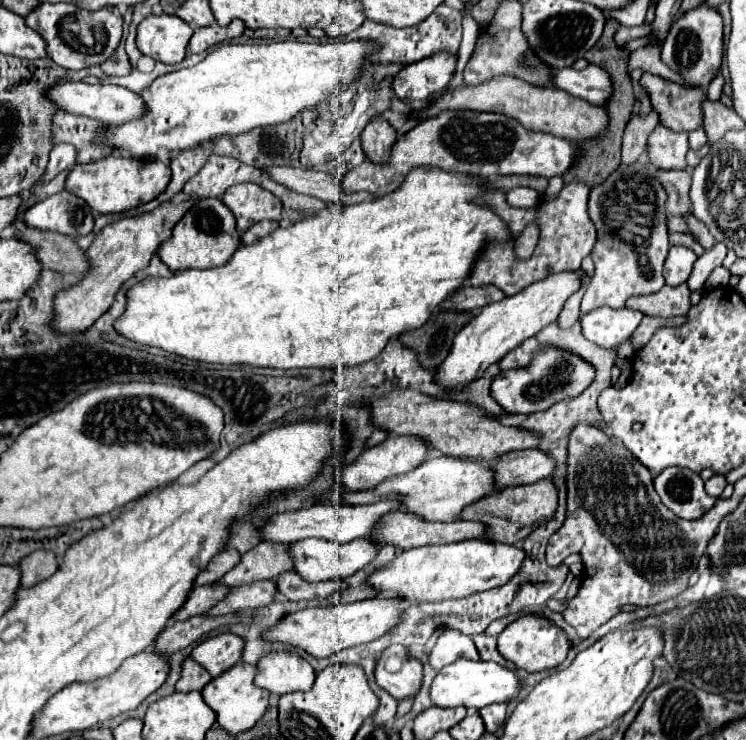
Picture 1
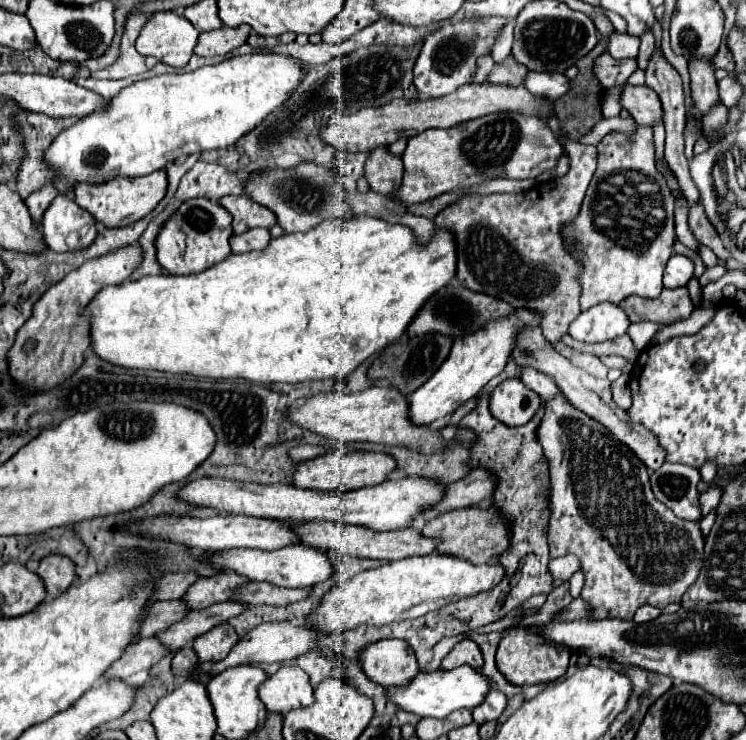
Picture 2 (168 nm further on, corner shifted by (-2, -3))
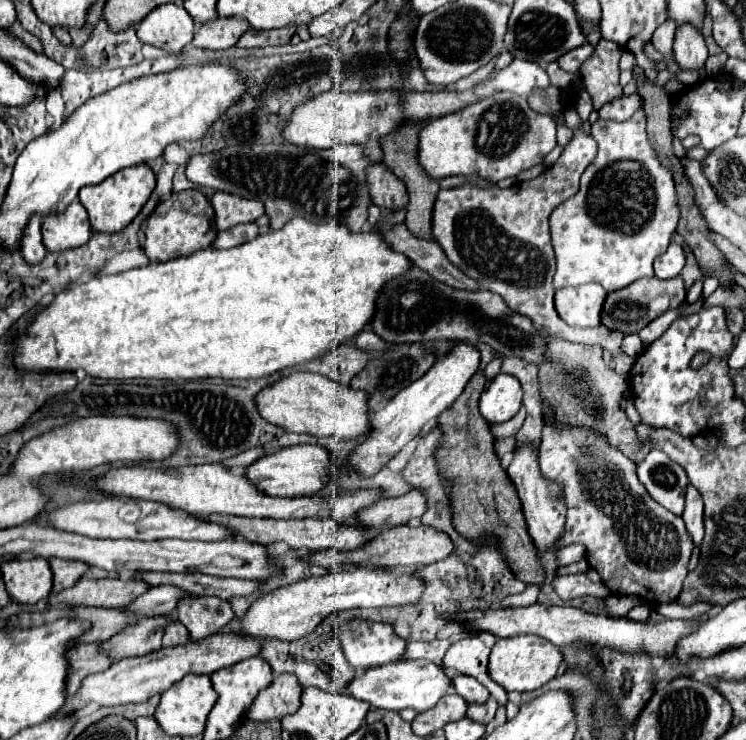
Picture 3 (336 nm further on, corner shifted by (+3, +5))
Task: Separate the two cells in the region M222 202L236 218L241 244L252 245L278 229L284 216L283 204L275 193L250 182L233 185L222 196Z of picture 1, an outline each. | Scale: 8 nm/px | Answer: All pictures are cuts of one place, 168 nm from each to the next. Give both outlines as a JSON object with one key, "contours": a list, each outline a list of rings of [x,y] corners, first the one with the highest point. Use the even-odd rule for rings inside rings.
{"contours":[[[[250,182],[233,185],[221,200],[234,214],[239,232],[246,232],[260,221],[280,222],[284,216],[281,199]]],[[[260,221],[252,225],[246,232],[241,232],[241,244],[252,245],[252,243],[259,241],[262,237],[267,237],[269,233],[272,233],[272,231],[275,231],[278,227],[278,221]]]]}

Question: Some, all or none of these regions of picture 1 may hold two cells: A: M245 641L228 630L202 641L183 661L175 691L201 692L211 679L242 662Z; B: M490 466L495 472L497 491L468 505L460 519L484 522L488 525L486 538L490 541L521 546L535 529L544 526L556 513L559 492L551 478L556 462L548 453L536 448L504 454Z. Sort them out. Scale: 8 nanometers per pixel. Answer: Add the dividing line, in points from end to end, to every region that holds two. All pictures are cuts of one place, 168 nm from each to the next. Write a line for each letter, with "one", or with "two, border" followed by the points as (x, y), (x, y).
A: two, border (189, 657), (194, 659), (213, 677)
B: two, border (550, 476), (523, 484), (497, 490)

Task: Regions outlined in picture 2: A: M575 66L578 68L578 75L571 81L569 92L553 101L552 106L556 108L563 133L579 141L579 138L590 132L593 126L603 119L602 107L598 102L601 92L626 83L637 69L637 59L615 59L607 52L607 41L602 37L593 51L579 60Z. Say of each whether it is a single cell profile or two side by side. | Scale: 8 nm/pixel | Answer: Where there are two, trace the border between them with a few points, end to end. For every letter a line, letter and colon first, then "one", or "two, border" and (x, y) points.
A: two, border (606, 51), (593, 62), (591, 67), (592, 75), (603, 89)

